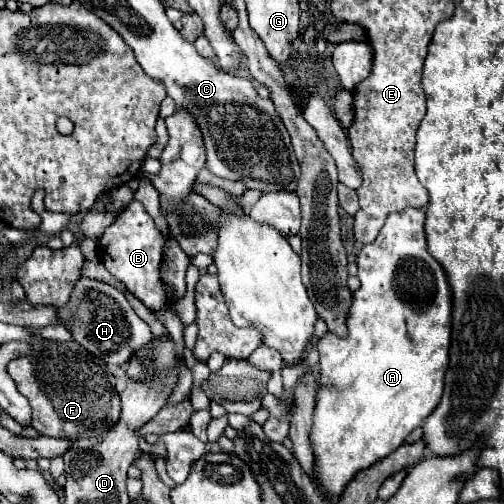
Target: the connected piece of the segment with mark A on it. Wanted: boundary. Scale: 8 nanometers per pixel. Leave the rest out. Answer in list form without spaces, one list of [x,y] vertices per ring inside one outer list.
[[[407,208],[401,212],[393,212],[389,214],[385,226],[381,228],[379,236],[371,242],[365,244],[359,254],[357,254],[357,266],[359,266],[359,280],[361,286],[359,290],[353,292],[353,304],[349,308],[349,316],[347,316],[347,336],[337,336],[333,332],[325,332],[319,342],[317,342],[317,350],[319,350],[319,388],[317,388],[317,400],[315,400],[315,414],[313,414],[313,426],[311,426],[311,448],[315,452],[315,468],[313,468],[313,480],[319,486],[321,494],[325,498],[331,500],[339,500],[345,486],[355,478],[357,472],[373,466],[379,458],[389,456],[391,452],[395,452],[405,436],[423,424],[423,418],[427,418],[435,406],[441,400],[443,394],[443,374],[447,370],[447,360],[449,360],[449,338],[451,338],[451,290],[447,284],[447,276],[441,268],[441,264],[427,252],[427,242],[425,242],[425,228],[423,228],[423,220],[425,220],[425,212],[419,208]]]

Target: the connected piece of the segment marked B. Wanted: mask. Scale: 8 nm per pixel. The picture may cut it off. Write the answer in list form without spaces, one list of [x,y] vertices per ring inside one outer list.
[[[131,200],[127,208],[123,208],[117,220],[103,232],[99,244],[99,260],[105,268],[125,284],[125,288],[137,296],[149,310],[157,312],[167,306],[167,288],[161,278],[161,262],[165,250],[165,238],[157,230],[153,218],[147,214],[139,200]]]

